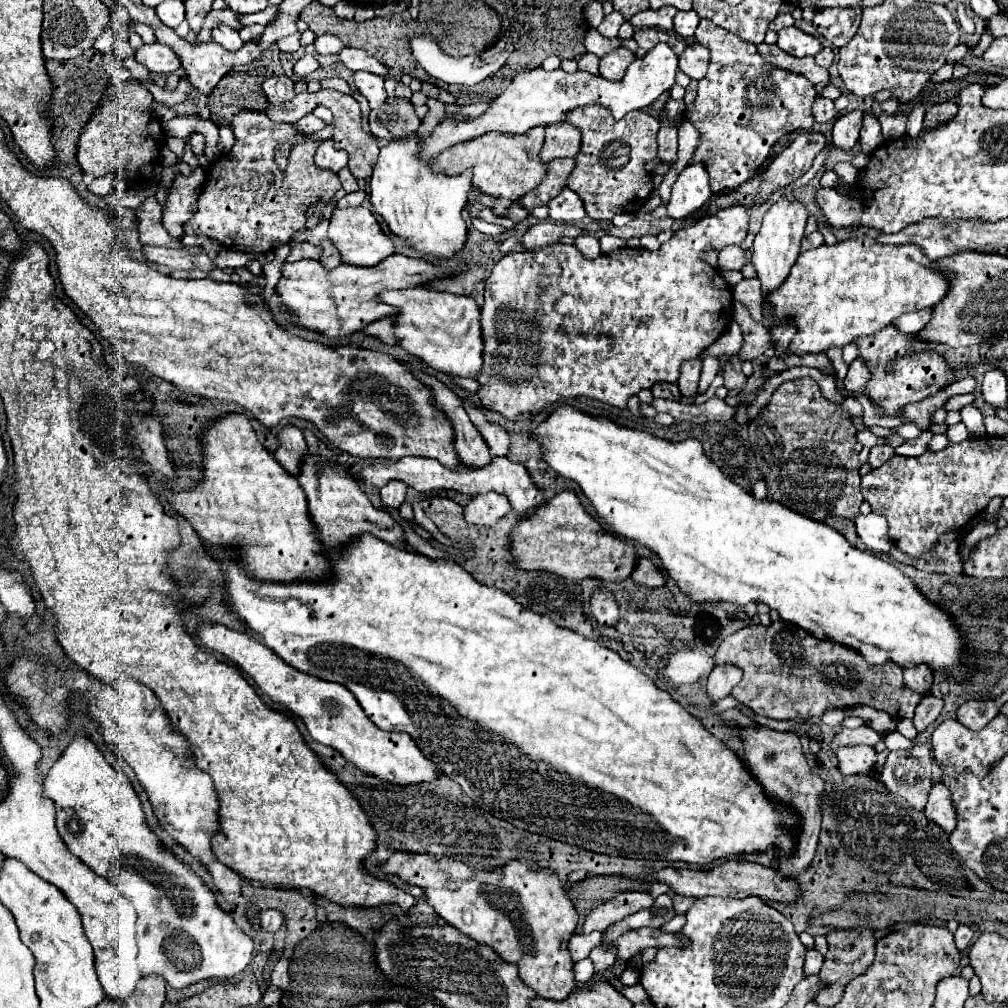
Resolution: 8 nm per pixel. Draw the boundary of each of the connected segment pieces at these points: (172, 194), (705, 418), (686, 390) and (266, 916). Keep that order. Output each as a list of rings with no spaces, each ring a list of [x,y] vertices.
[[[198,166],[192,170],[192,176],[178,176],[168,192],[166,198],[166,206],[164,206],[164,216],[162,216],[162,226],[166,228],[166,232],[180,240],[184,230],[182,226],[194,216],[196,212],[196,190],[198,186],[202,186],[202,182],[206,180],[206,172]]]
[[[712,396],[708,402],[704,404],[682,404],[682,402],[674,402],[674,400],[662,400],[656,398],[652,402],[652,406],[658,412],[666,412],[676,420],[690,420],[694,424],[706,424],[706,422],[726,422],[734,416],[734,408],[728,406],[722,398]]]
[[[692,358],[692,360],[686,360],[682,366],[680,366],[680,376],[678,376],[678,388],[680,388],[680,394],[684,398],[692,398],[696,396],[696,390],[698,390],[698,378],[700,378],[700,370],[702,370],[702,358]]]
[[[276,910],[260,912],[260,926],[264,930],[268,930],[268,932],[276,932],[282,926],[282,922],[284,922],[284,916],[280,912],[276,912]]]

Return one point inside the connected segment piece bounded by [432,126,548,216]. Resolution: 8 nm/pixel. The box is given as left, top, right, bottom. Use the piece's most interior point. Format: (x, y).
(507, 167)

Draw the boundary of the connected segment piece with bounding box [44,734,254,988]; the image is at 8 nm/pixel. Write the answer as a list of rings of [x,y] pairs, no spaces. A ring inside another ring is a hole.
[[[76,734],[72,744],[60,756],[60,760],[50,768],[44,780],[44,798],[52,800],[56,806],[56,826],[68,850],[76,858],[80,858],[92,872],[118,886],[124,892],[124,896],[134,904],[138,914],[136,940],[138,966],[142,976],[160,974],[166,980],[166,984],[174,988],[184,988],[206,978],[234,978],[250,964],[254,952],[252,938],[244,934],[236,926],[232,916],[218,906],[212,890],[200,880],[200,876],[192,872],[180,858],[176,858],[176,854],[170,852],[162,844],[162,840],[150,830],[140,798],[132,788],[128,776],[124,772],[116,772],[104,760],[102,752],[84,734]],[[154,870],[168,882],[180,882],[180,890],[176,886],[158,886],[152,880]]]

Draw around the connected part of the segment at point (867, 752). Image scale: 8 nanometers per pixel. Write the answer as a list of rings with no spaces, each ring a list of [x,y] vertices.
[[[850,746],[836,752],[842,774],[868,774],[876,764],[876,750],[872,746]]]

